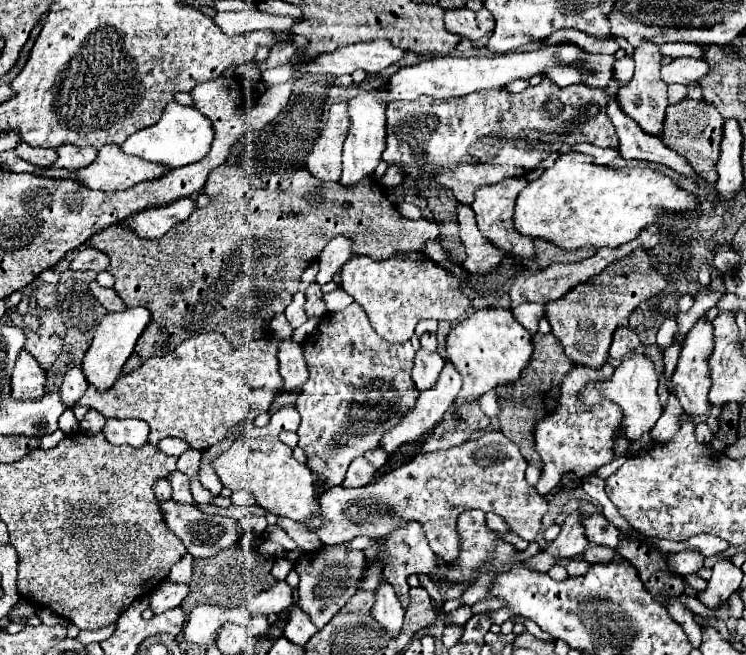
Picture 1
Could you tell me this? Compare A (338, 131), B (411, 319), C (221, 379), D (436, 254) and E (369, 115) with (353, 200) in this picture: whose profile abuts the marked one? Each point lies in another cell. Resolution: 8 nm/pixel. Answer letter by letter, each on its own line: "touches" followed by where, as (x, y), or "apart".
A: touches (318, 178)
B: touches (388, 256)
C: touches (180, 343)
D: touches (428, 239)
E: touches (355, 183)

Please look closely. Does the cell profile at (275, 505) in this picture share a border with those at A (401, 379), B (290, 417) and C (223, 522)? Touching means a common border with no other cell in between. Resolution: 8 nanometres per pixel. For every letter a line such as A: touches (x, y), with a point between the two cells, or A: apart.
A: touches (311, 470)
B: touches (261, 436)
C: apart

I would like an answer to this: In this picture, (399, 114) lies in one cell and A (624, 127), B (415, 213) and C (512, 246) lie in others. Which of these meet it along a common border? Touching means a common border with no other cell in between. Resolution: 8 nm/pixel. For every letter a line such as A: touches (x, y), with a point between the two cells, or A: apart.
A: touches (611, 121)
B: apart
C: touches (493, 183)

